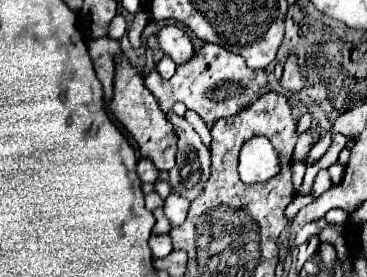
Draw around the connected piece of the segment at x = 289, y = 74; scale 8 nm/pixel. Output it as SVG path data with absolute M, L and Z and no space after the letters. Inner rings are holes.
M291 55L285 63L285 71L283 71L283 77L281 77L281 87L291 91L291 93L299 93L303 89L303 79L301 79L295 55Z

